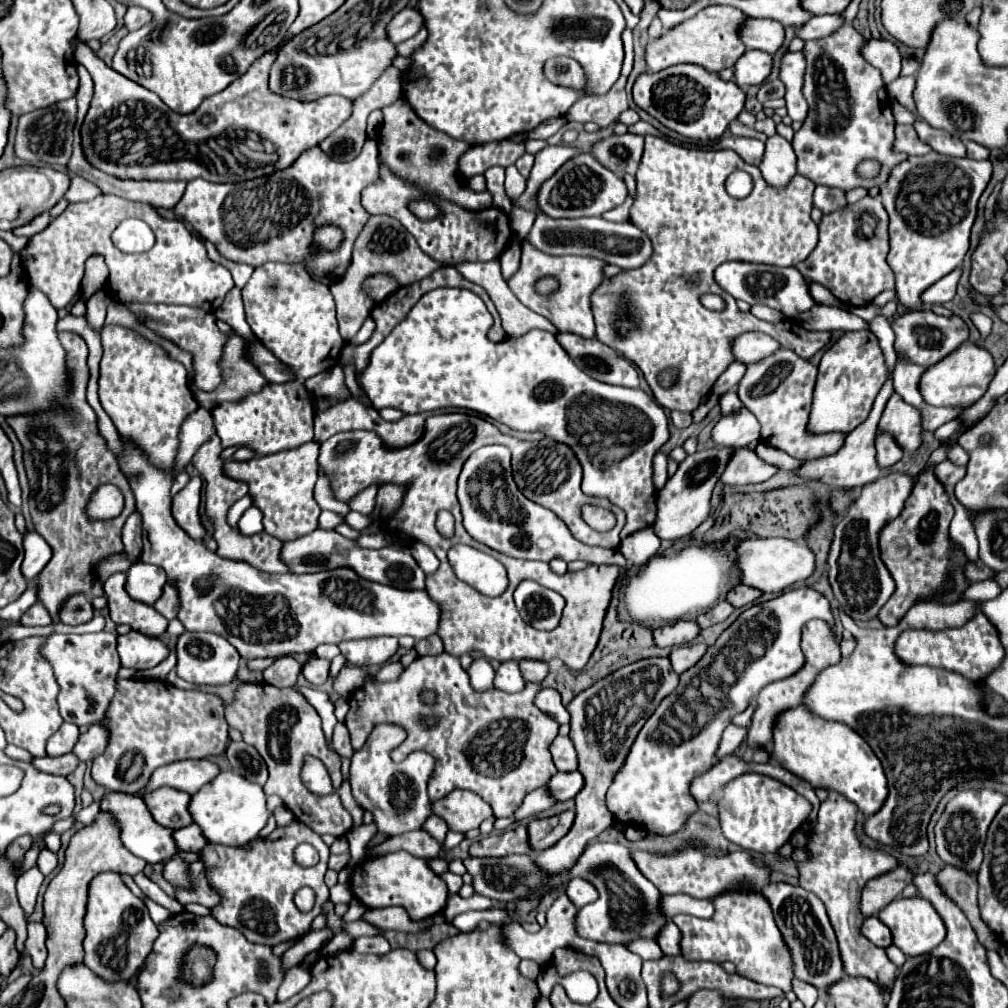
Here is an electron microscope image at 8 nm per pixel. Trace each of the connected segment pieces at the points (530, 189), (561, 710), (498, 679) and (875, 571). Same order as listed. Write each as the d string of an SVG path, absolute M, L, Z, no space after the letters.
M559 144L559 146L545 146L541 152L535 154L535 166L531 170L531 176L527 180L527 190L515 200L517 206L523 208L535 208L533 196L539 190L539 186L551 178L567 160L571 160L573 156L581 154L579 148L569 146L569 144Z
M541 688L537 692L537 696L535 696L535 706L541 712L545 712L547 716L551 716L553 720L557 720L559 724L567 724L569 722L569 712L561 704L559 692L553 690L553 688Z
M503 662L495 672L495 686L507 694L521 692L525 688L525 680L519 672L517 662Z
M891 472L861 488L859 498L849 506L845 518L835 526L835 538L829 552L829 582L841 610L855 620L875 618L881 606L895 590L895 582L879 558L877 534L885 522L897 518L913 490L915 478L907 472Z

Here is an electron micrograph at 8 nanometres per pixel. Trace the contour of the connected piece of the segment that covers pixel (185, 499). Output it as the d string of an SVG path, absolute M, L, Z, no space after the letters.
M193 476L189 480L189 484L173 496L173 518L193 540L203 542L211 536L209 536L207 528L203 526L201 514L199 514L201 486L203 486L203 480L199 476Z

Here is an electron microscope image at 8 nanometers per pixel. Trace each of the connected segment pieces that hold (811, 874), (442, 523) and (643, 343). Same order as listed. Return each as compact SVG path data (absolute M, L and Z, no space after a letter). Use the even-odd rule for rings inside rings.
M829 792L829 798L821 802L817 826L809 836L809 850L813 854L813 860L799 864L799 884L823 900L839 940L845 974L855 978L867 978L883 986L885 990L891 990L897 976L897 966L889 962L883 948L873 946L861 934L863 914L859 912L859 898L869 878L889 872L891 868L895 868L897 862L889 854L867 850L861 846L861 842L855 838L855 818L857 818L857 808L841 794Z
M439 511L436 520L436 528L446 538L450 538L454 534L454 517L449 511Z
M645 136L645 152L637 170L637 196L629 210L629 222L649 234L653 240L653 256L639 268L623 270L613 278L605 278L591 294L591 310L595 316L597 338L631 360L643 372L655 400L663 408L693 412L699 406L699 400L711 392L719 374L733 362L731 340L743 332L755 330L769 334L783 348L793 350L805 360L809 360L831 340L831 332L807 330L795 320L765 322L749 312L741 312L735 298L729 296L713 276L719 264L731 260L773 266L797 266L803 262L817 246L817 224L811 220L813 190L815 184L799 174L793 176L787 186L771 186L761 178L757 166L745 164L733 150L695 150L673 144L665 138ZM735 170L745 170L753 178L753 192L745 200L731 198L725 192L725 180ZM703 294L721 296L725 300L725 308L721 312L707 310L701 304ZM669 366L681 370L681 388L665 390L659 386L657 374Z

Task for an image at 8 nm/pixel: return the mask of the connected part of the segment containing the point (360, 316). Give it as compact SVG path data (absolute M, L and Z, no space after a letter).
M385 214L371 216L353 244L353 258L351 258L351 264L349 264L345 276L331 286L331 294L337 304L339 332L345 338L345 342L349 342L357 334L361 324L367 320L371 308L375 306L373 298L369 298L369 294L363 290L363 282L367 278L371 278L375 274L389 274L399 286L407 286L411 282L417 282L417 280L429 276L431 272L435 272L443 266L447 266L447 264L435 262L429 254L425 254L417 246L415 238L401 226L399 220L385 216Z

